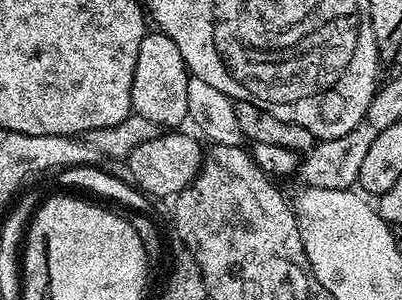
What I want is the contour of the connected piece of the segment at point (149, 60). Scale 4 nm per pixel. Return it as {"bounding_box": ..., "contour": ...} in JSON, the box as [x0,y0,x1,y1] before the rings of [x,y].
{"bounding_box":[131,30,189,130],"contour":[[[158,30],[148,31],[141,38],[141,50],[137,50],[137,66],[133,70],[133,90],[131,91],[132,113],[141,118],[149,118],[160,130],[175,130],[188,119],[188,89],[189,73],[185,58],[181,58],[181,50],[177,50],[177,42]]]}

